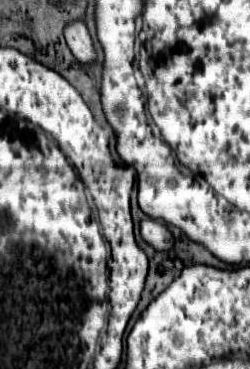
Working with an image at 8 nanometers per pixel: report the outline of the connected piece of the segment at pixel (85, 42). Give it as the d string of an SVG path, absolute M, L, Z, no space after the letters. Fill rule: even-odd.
M72 20L70 24L66 24L64 38L66 38L68 48L76 56L76 60L80 60L80 62L92 62L96 58L90 34L88 34L86 24L82 20Z

